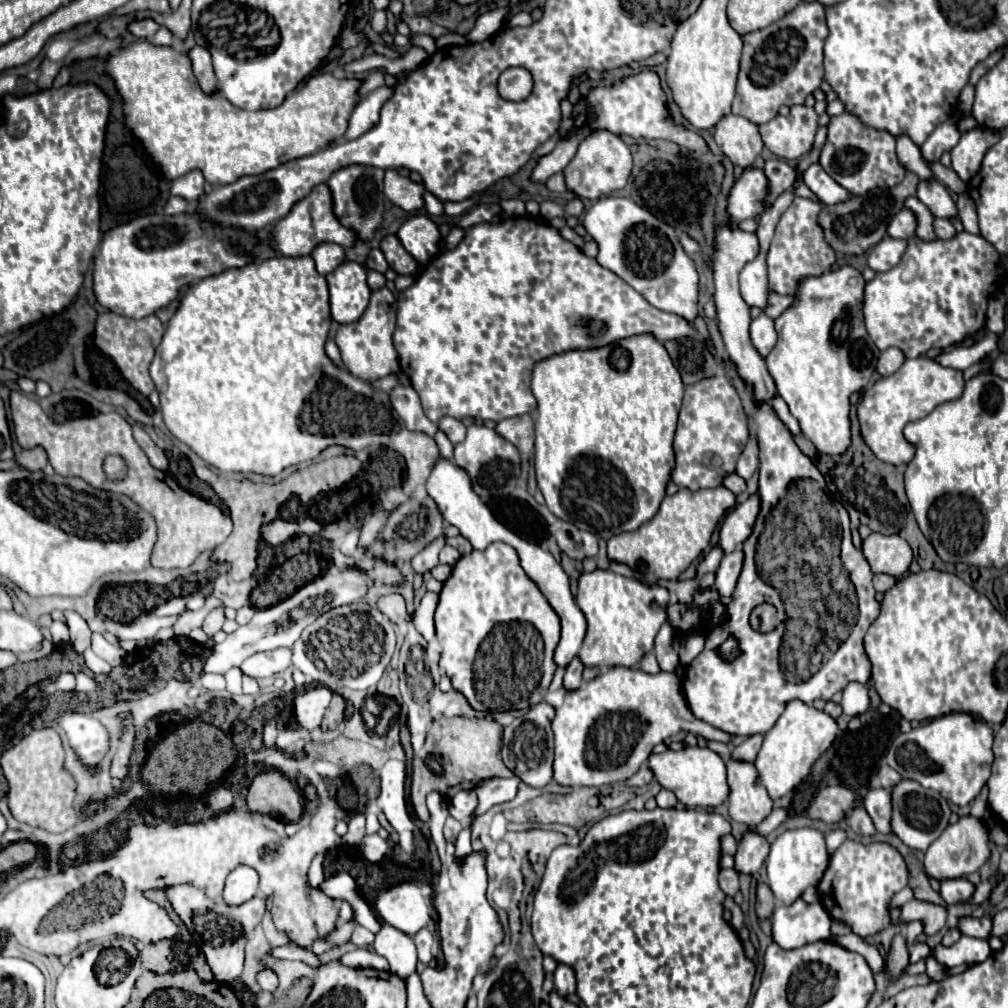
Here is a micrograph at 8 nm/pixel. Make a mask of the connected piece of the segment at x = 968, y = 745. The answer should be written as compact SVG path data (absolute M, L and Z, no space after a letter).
M963 712L947 714L921 724L907 734L899 734L891 742L885 760L903 778L917 780L921 786L941 792L943 798L957 806L967 806L977 798L991 776L991 744L993 728L985 720Z

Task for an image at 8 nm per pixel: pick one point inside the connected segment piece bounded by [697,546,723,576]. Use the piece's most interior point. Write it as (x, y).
(710, 563)

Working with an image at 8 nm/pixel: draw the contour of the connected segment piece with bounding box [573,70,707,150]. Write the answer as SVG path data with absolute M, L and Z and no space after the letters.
M645 70L639 74L633 74L633 78L625 78L615 88L595 88L591 94L575 106L575 126L581 126L587 108L593 108L597 112L597 118L591 122L591 130L605 128L613 134L627 134L633 138L661 138L661 140L673 140L675 144L687 148L687 150L707 150L707 142L691 128L679 128L671 122L667 108L665 108L665 92L661 90L661 80L655 72Z

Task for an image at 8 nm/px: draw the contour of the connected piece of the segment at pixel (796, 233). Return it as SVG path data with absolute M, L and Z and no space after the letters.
M795 196L785 214L781 214L767 252L769 288L773 292L783 296L795 296L799 282L803 282L807 276L821 276L823 272L829 272L835 264L835 252L823 240L823 228L819 228L817 222L819 208L821 204Z

